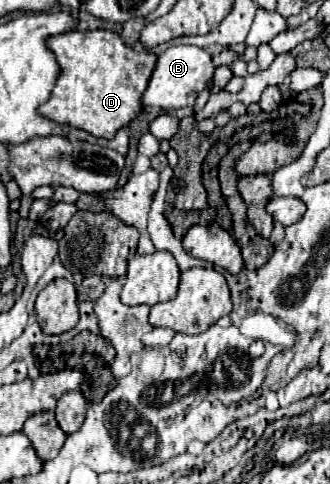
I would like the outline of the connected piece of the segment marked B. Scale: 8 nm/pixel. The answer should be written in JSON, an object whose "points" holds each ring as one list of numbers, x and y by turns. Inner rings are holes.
{"points":[[171,46,167,48,155,64,155,70,149,78,147,90,141,96,143,106,157,106,167,112,175,112,185,106,193,106,199,92,207,88,213,76,213,64,211,64,211,54,203,48,197,46]]}

